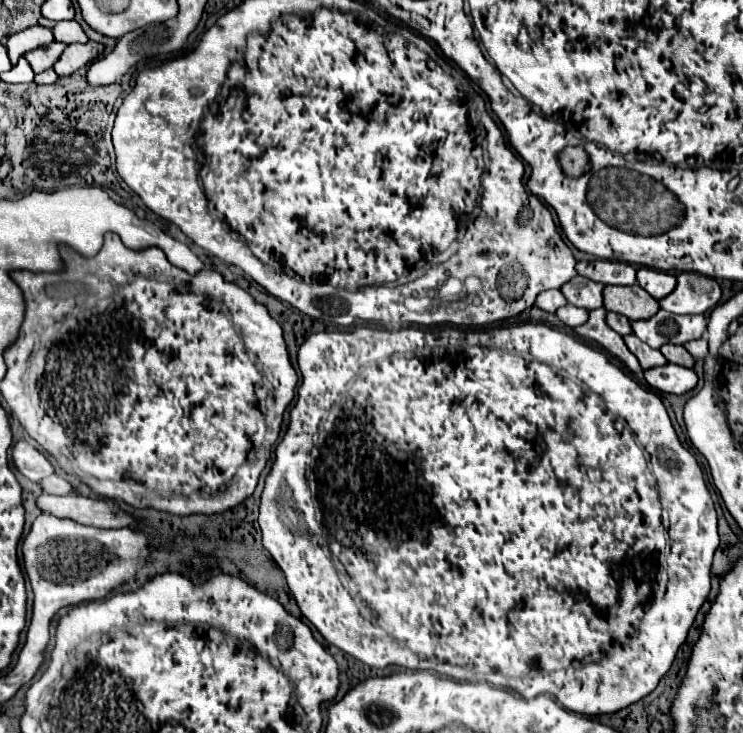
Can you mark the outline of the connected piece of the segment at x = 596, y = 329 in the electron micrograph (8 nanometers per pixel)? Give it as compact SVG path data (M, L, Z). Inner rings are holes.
M597 308L597 310L591 310L589 312L589 320L583 324L583 326L577 326L575 332L583 338L589 338L589 340L595 340L597 344L601 344L607 352L611 352L613 356L617 356L619 360L623 360L627 364L627 368L635 374L635 376L641 376L641 366L639 362L635 360L635 356L629 352L629 348L623 344L623 338L607 324L607 318L605 318L607 310L605 308Z

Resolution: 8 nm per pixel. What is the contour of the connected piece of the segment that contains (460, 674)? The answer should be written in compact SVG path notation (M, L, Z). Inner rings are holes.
M523 322L513 326L496 326L492 328L468 329L445 328L445 330L421 330L421 328L399 328L399 330L387 330L387 328L369 328L369 326L357 326L355 330L347 332L319 332L311 334L299 348L297 364L301 370L301 386L297 390L297 402L291 408L291 420L287 426L287 432L279 446L275 448L275 462L271 466L269 476L265 478L265 490L261 494L259 506L259 526L263 532L263 546L269 550L273 560L283 570L289 590L295 596L303 616L323 634L323 638L347 652L349 656L365 662L371 668L385 668L385 666L405 666L406 670L400 672L417 672L417 670L431 670L437 676L455 678L455 682L487 682L495 688L521 694L523 698L533 698L537 694L551 694L557 698L557 702L577 714L611 714L617 712L649 692L655 690L661 676L671 668L673 658L679 650L679 646L685 642L689 626L693 624L701 604L705 602L711 586L709 586L709 570L713 562L713 554L719 546L719 534L717 534L717 512L711 500L711 494L707 490L701 466L691 450L687 450L669 420L669 414L656 392L645 386L641 386L634 378L623 374L621 368L617 368L613 362L605 356L605 352L593 348L579 340L572 334L549 328L545 324L535 322ZM291 496L293 496L293 514L297 520L291 520Z

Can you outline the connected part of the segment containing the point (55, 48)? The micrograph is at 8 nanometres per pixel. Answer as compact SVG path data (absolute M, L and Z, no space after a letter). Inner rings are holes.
M51 42L43 48L37 48L37 50L31 50L25 54L25 58L29 60L31 68L39 74L47 68L53 68L55 60L59 60L59 56L63 54L63 48L67 48L67 44L61 44L61 42Z

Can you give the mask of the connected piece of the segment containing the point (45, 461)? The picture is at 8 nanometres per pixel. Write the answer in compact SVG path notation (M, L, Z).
M23 440L13 446L13 462L19 468L19 472L33 482L39 482L55 474L55 468L51 466L51 460L47 458L47 454Z

